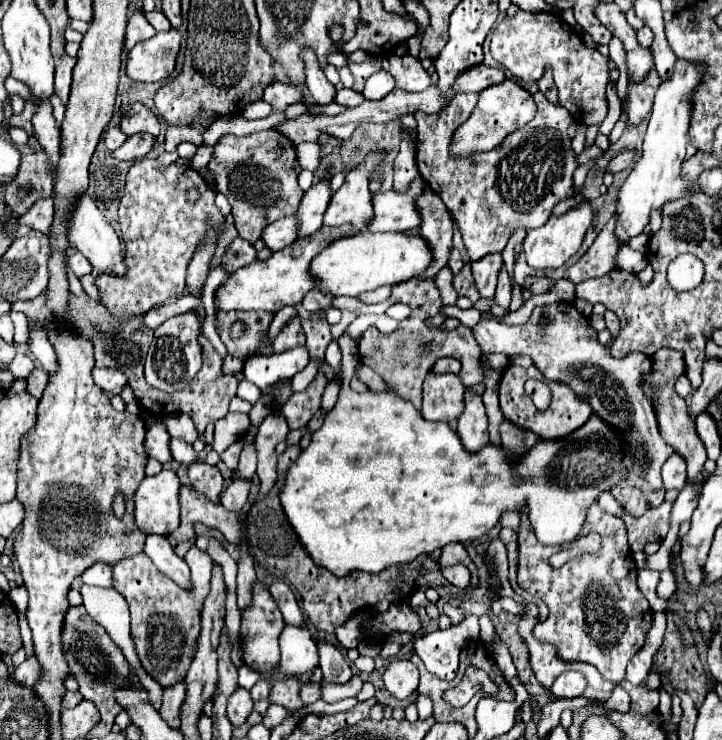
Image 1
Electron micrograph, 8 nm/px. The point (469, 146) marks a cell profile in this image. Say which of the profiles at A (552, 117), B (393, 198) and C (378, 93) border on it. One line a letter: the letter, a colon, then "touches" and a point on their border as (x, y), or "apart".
A: touches (498, 145)
B: apart
C: apart

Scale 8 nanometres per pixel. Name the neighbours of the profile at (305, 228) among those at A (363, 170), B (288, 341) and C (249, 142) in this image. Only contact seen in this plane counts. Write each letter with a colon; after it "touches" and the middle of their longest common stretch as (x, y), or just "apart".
A: touches (325, 210)
B: apart
C: touches (299, 203)

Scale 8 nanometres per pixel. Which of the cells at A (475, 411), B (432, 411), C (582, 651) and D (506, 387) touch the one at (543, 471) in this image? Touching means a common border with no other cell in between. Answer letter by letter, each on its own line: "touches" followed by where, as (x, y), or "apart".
A: touches (465, 448)
B: touches (429, 420)
C: touches (533, 530)
D: touches (568, 433)

